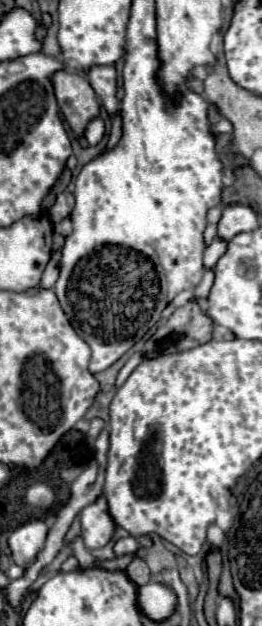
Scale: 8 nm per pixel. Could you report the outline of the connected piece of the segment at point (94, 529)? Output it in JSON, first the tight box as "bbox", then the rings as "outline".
{"bbox":[81,495,115,551],"outline":[[[101,495],[81,511],[81,535],[89,551],[103,547],[115,533],[115,521],[107,511],[107,499]]]}

